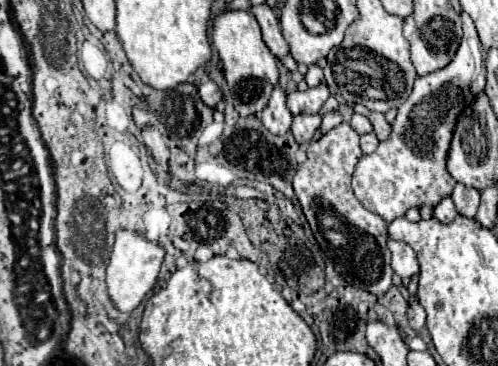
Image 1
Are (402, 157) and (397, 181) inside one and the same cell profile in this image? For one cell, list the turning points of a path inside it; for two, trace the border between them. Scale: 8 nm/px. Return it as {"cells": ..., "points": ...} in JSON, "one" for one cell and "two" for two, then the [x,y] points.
{"cells":"one","points":[[405,184]]}

